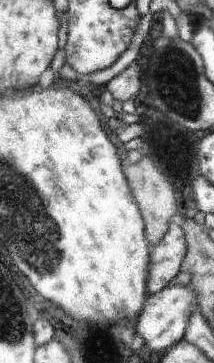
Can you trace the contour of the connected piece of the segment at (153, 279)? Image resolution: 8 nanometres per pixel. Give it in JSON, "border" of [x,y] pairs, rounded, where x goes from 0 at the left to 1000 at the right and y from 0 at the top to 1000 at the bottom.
{"border":[[[813,606],[794,612],[762,664],[701,683],[706,733],[692,736],[692,813],[766,799],[766,791],[832,758],[841,725],[874,700],[874,669],[860,669],[860,639]]]}

